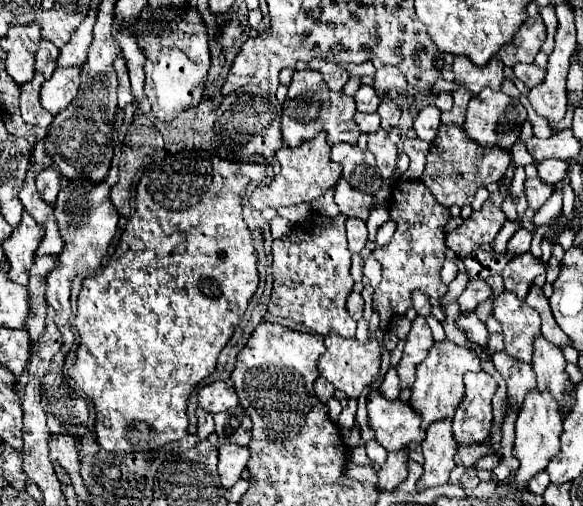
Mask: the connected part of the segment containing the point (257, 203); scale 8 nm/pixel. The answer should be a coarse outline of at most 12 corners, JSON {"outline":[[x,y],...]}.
{"outline":[[326,133],[276,151],[280,175],[250,195],[254,209],[314,201],[334,187]]}

